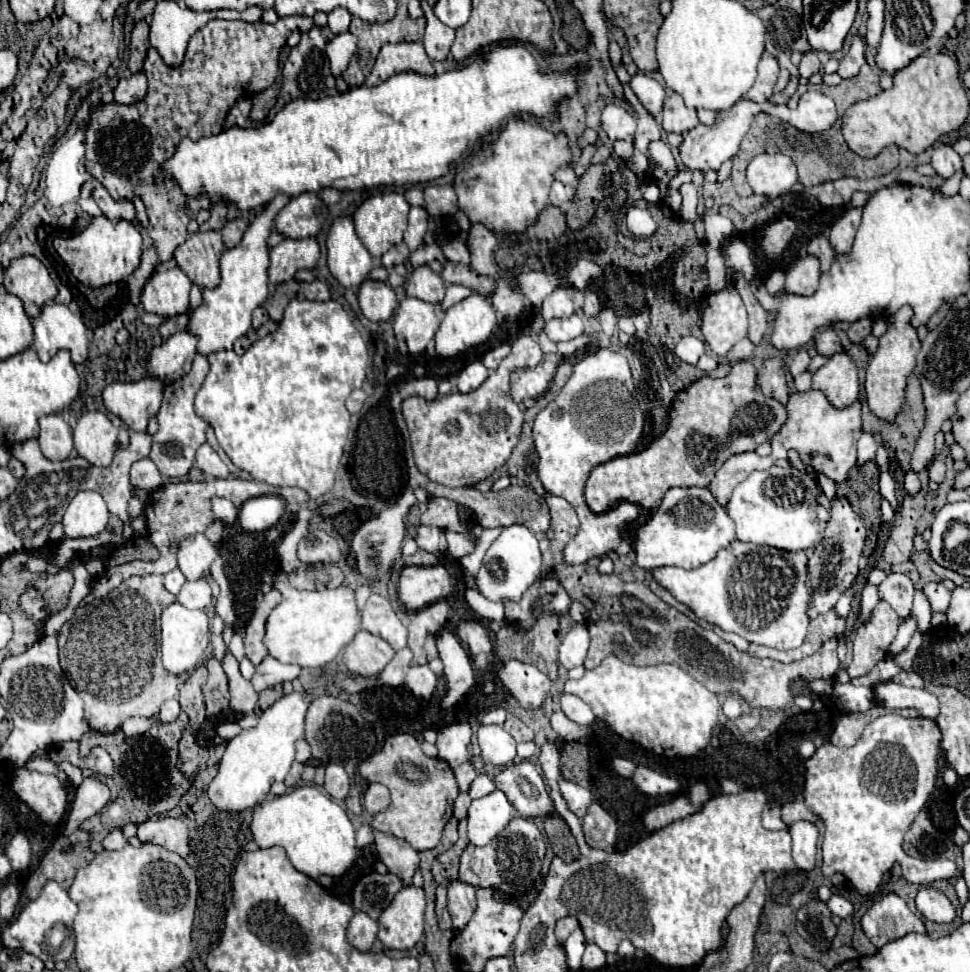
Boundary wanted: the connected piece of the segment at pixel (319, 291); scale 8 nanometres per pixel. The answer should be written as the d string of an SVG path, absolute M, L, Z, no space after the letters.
M313 280L313 282L303 282L301 284L301 296L307 300L315 300L315 302L325 302L331 298L327 284L323 284L321 280Z

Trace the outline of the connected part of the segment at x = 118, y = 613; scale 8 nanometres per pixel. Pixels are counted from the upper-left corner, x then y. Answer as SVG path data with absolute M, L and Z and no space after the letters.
M149 574L149 576L133 576L133 578L127 578L125 582L121 582L119 588L111 590L103 600L95 600L87 606L79 606L77 612L73 614L73 618L69 620L69 624L65 624L59 632L59 658L61 658L61 668L65 672L69 672L69 680L75 684L75 690L77 694L83 698L85 702L85 718L91 726L91 730L95 732L103 732L103 734L109 734L109 732L115 732L121 728L121 724L131 718L131 716L141 716L141 718L151 718L159 712L159 706L165 702L165 700L171 700L179 694L179 688L177 688L177 676L169 674L163 666L161 666L161 660L157 658L159 656L159 616L161 616L161 610L163 606L169 606L175 602L175 596L169 594L163 586L163 576L157 576L157 574Z

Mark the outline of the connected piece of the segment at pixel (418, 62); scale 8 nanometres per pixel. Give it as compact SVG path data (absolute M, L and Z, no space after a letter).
M399 42L385 44L377 56L371 76L365 80L367 86L377 86L397 72L417 72L423 76L433 76L433 64L421 42Z

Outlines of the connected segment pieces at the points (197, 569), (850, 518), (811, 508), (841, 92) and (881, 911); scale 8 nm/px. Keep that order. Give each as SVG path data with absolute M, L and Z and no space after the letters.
M205 534L187 538L181 544L181 550L177 552L179 570L185 574L187 580L205 578L209 574L215 558L217 558L217 548L211 540L205 538Z
M835 498L831 502L831 518L827 522L823 542L809 554L807 562L807 584L811 590L811 602L807 606L807 616L815 618L823 612L833 610L839 596L855 582L859 574L859 558L863 554L865 544L865 526L861 524L861 516L851 508L849 500Z
M769 468L763 472L753 472L747 480L737 484L729 500L727 514L737 524L737 540L753 542L759 546L771 546L787 552L801 552L813 548L819 538L819 518L817 518L817 482L797 470L797 468Z
M865 64L855 78L843 80L837 86L819 84L819 86L815 86L815 90L831 96L835 100L835 104L837 104L837 110L847 110L851 104L867 100L871 96L877 96L881 92L881 88L879 88L879 72L873 70L869 64Z
M887 894L883 900L873 904L861 918L865 936L877 946L885 946L909 932L927 934L923 920L913 914L897 894Z

